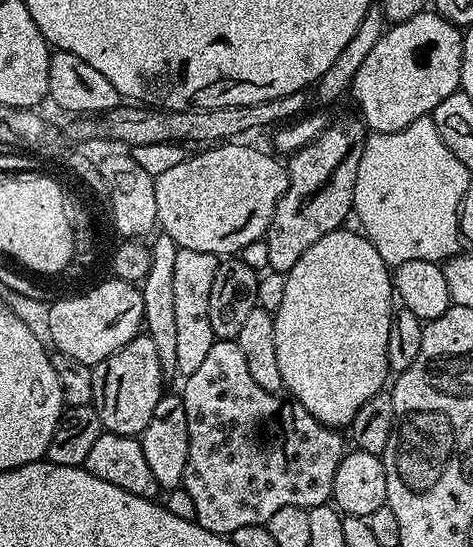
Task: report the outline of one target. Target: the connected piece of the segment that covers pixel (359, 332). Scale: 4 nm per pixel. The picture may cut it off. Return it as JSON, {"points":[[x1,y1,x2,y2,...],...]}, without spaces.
{"points":[[342,227,323,235,319,243,311,243,311,247,303,251,299,263,284,276,283,301,273,313,275,355,279,359,281,384,286,390,289,388,288,396,296,404,311,411,316,421,330,427,348,426,359,407,363,407,371,395,382,392,391,377,387,335,395,312,395,294,390,266,385,264,379,251,375,251,368,237]]}

